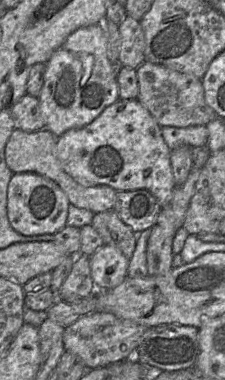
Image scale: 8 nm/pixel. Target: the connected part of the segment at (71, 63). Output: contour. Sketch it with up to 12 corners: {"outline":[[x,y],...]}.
{"outline":[[103,23],[72,32],[38,96],[56,137],[119,99]]}

